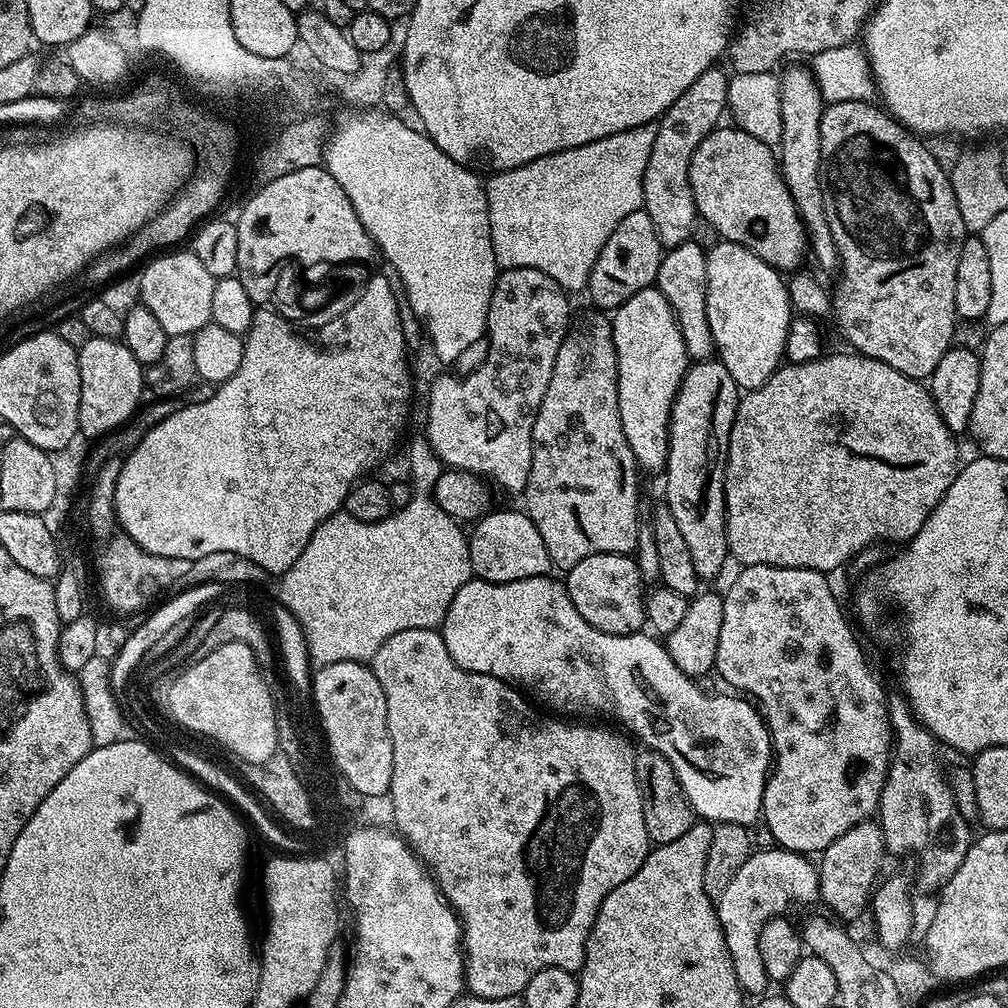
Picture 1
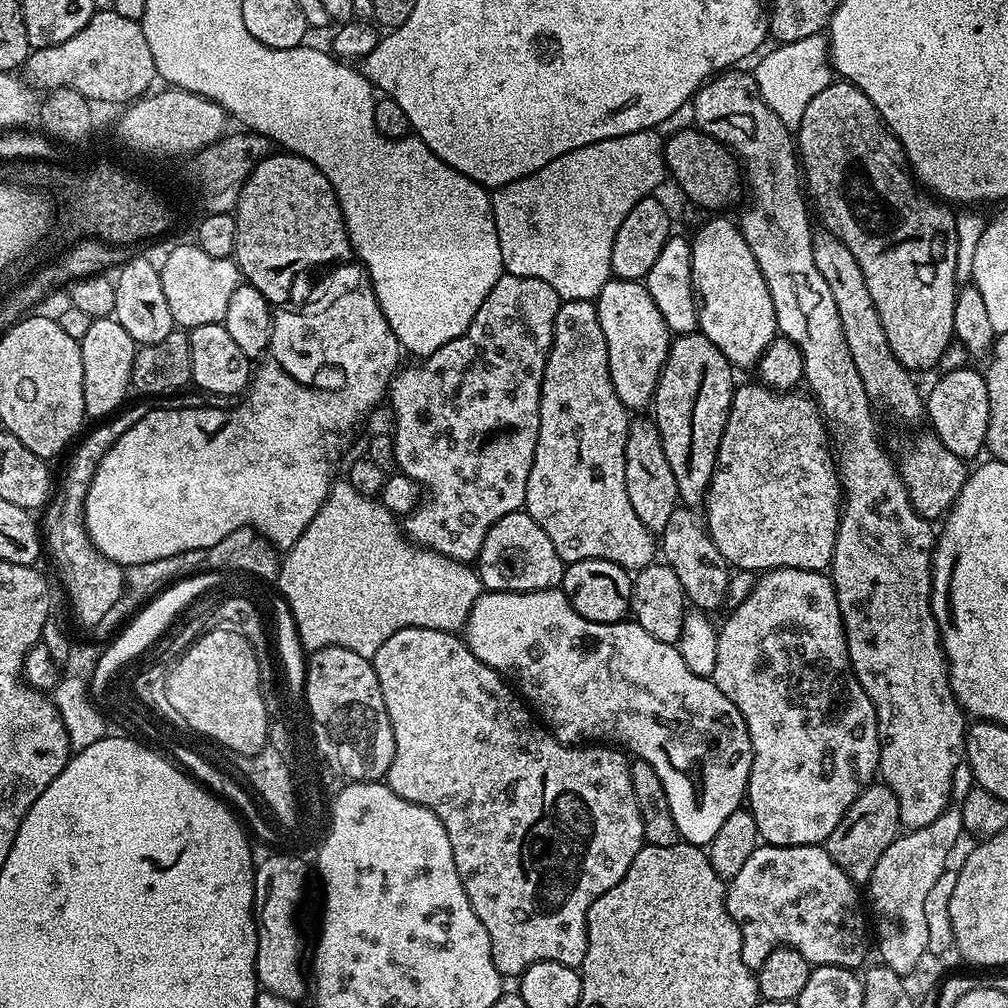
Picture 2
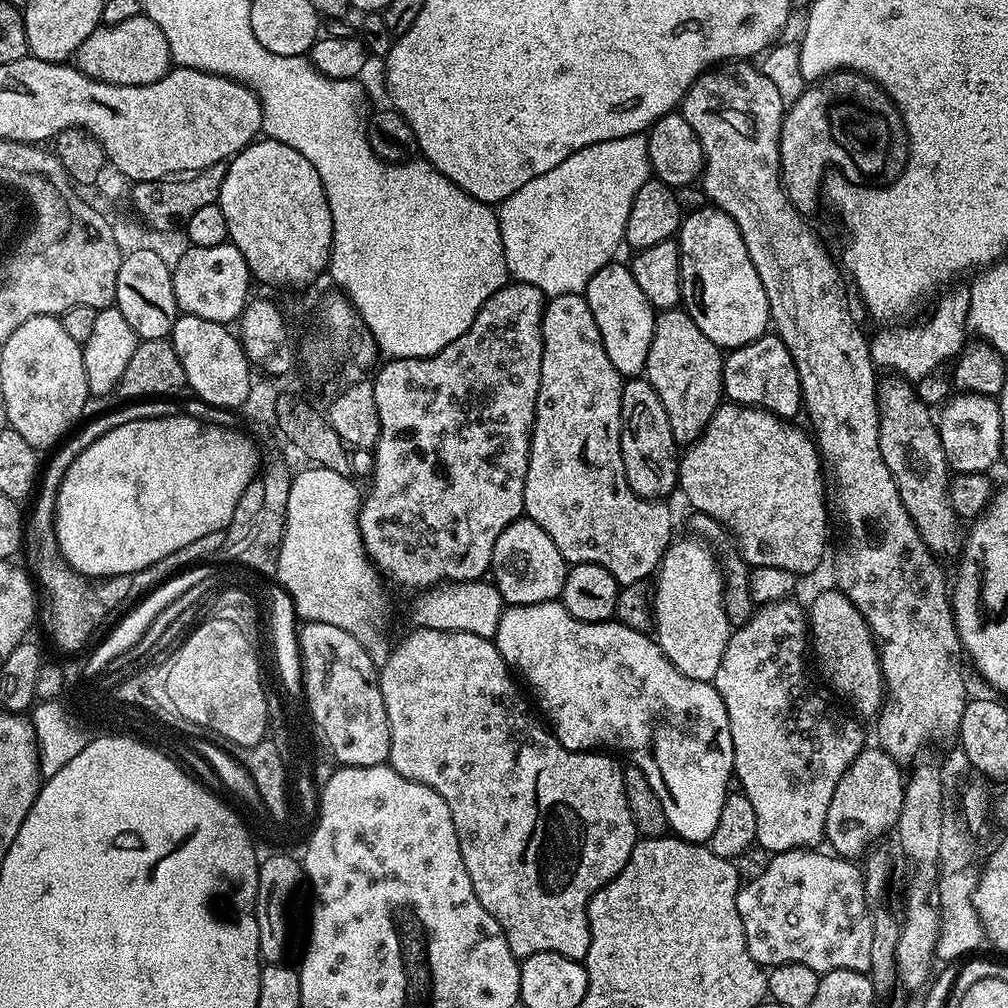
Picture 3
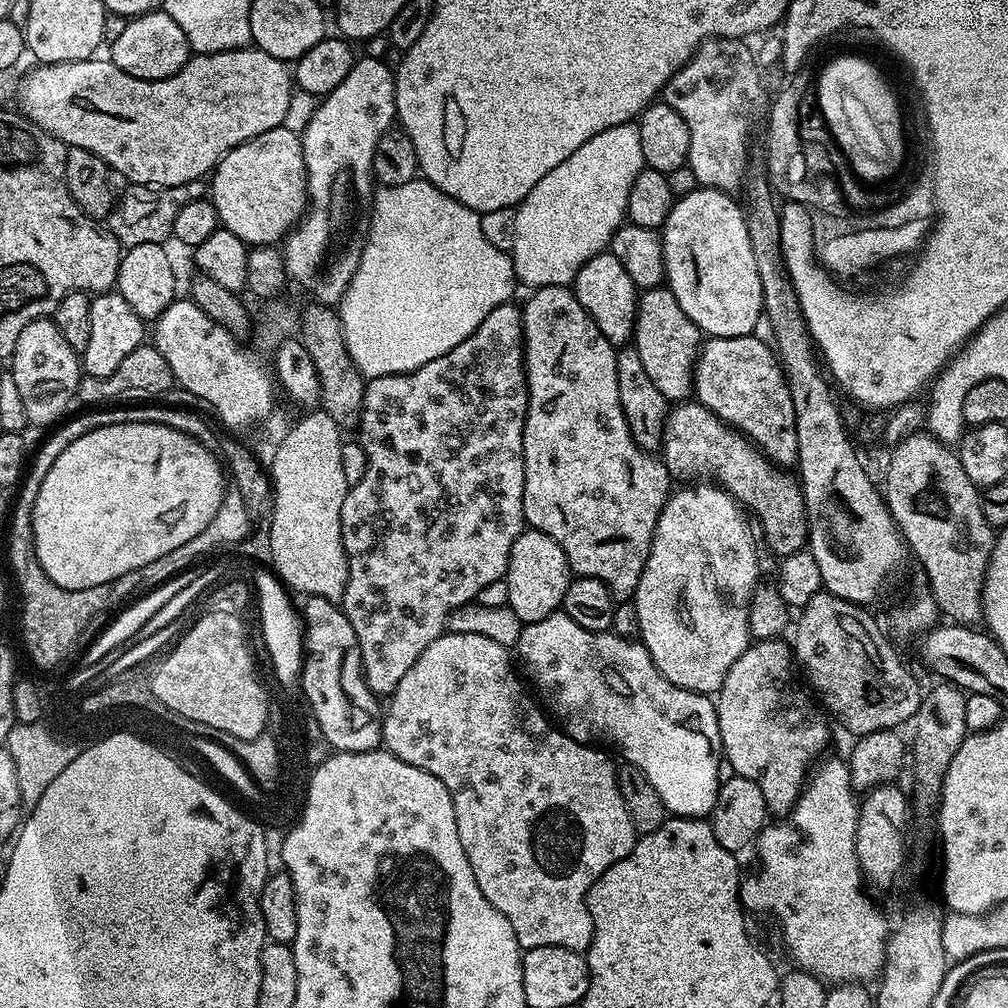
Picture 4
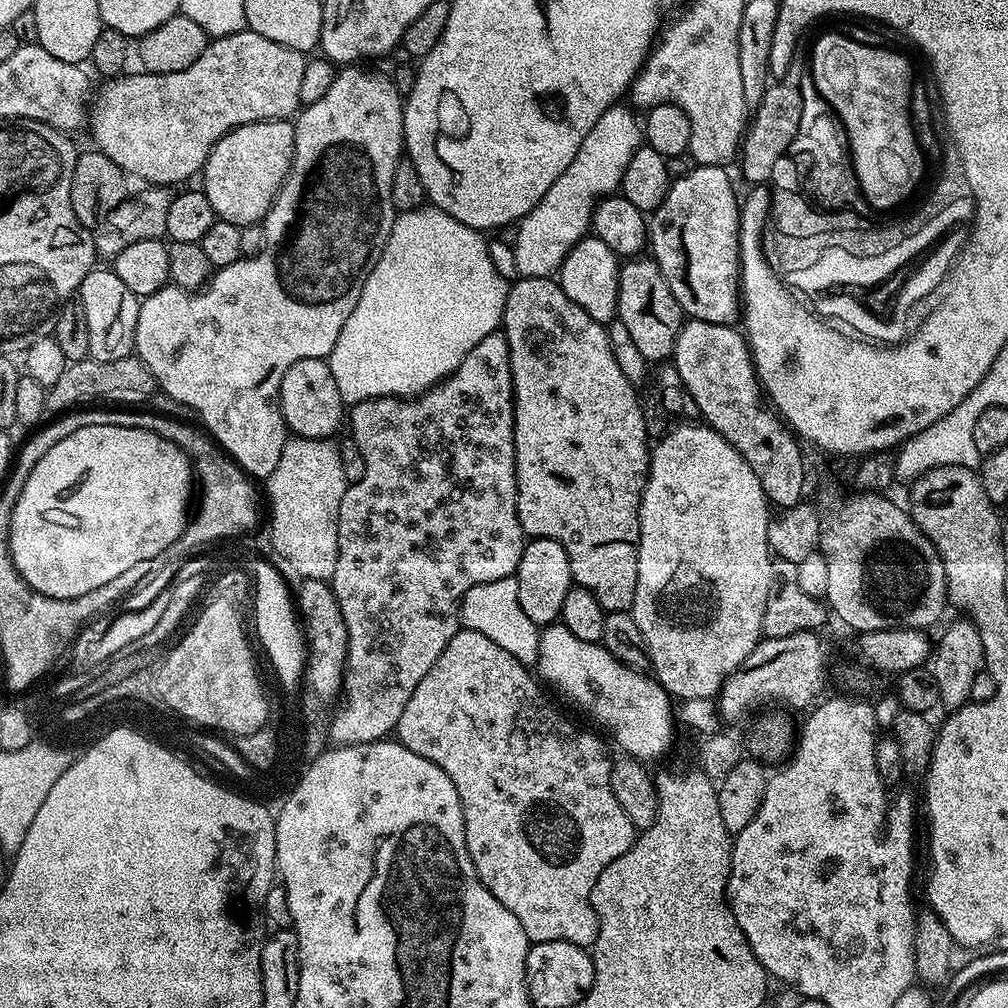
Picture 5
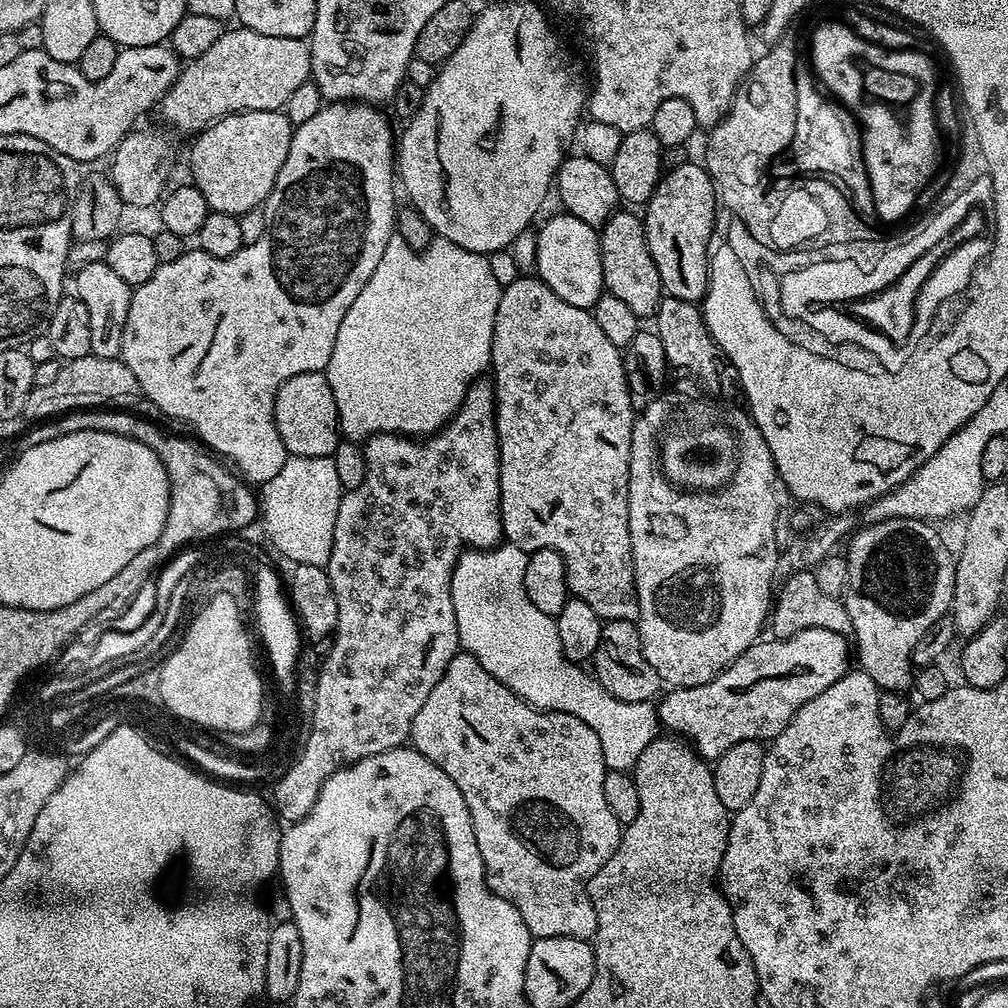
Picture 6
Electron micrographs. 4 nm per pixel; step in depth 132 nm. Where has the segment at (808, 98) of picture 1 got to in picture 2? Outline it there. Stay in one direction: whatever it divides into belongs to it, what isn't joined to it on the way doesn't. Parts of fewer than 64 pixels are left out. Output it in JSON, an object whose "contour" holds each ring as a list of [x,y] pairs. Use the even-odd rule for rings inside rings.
{"contour":[[[820,226],[813,231],[814,263],[826,278],[826,286],[830,286],[830,295],[838,306],[838,318],[842,321],[842,334],[846,334],[846,346],[850,346],[850,358],[854,358],[854,366],[858,366],[858,374],[862,378],[862,386],[866,386],[866,394],[873,405],[885,408],[892,416],[897,416],[904,424],[912,424],[915,420],[924,420],[926,416],[926,400],[922,388],[915,384],[913,373],[894,358],[890,350],[890,342],[886,342],[886,330],[882,330],[882,318],[878,318],[878,310],[874,306],[874,298],[870,298],[870,289],[866,286],[866,278],[862,275],[862,266],[858,266],[858,258],[850,254],[850,246],[835,236],[829,228]]]}

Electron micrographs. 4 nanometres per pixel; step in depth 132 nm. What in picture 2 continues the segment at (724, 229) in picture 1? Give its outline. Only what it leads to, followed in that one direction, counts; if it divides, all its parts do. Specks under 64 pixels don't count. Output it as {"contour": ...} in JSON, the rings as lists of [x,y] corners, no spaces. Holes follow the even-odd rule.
{"contour":[[[695,126],[684,128],[665,139],[664,166],[693,204],[715,210],[726,207],[739,192],[741,195],[742,169],[734,153]]]}

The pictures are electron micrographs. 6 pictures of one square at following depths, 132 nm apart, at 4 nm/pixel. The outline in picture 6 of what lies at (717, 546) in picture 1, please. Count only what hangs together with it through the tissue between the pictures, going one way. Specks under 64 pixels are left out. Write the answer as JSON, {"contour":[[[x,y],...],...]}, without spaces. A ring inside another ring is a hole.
{"contour":[[[617,210],[599,229],[602,278],[606,291],[614,294],[614,298],[622,298],[622,302],[626,302],[626,306],[630,306],[636,316],[652,318],[665,295],[664,283],[660,280],[658,266],[654,266],[654,258],[648,249],[643,219],[632,212],[635,211]]]}

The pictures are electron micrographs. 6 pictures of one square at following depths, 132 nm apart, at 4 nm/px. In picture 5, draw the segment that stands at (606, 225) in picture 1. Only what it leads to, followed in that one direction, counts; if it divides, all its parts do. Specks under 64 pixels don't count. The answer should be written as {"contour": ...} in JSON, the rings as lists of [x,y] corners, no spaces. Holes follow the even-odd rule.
{"contour":[[[617,102],[612,105],[598,122],[594,122],[590,134],[578,146],[578,154],[574,154],[574,162],[562,170],[558,182],[546,190],[542,202],[530,210],[530,214],[523,216],[515,229],[516,240],[514,239],[514,258],[518,258],[518,270],[520,276],[552,276],[559,273],[560,263],[564,261],[564,255],[577,244],[579,240],[589,235],[592,227],[592,212],[597,204],[606,196],[611,196],[617,191],[622,182],[622,174],[626,174],[626,166],[630,164],[630,158],[642,147],[642,124],[637,113],[631,107],[623,108],[623,103]]]}

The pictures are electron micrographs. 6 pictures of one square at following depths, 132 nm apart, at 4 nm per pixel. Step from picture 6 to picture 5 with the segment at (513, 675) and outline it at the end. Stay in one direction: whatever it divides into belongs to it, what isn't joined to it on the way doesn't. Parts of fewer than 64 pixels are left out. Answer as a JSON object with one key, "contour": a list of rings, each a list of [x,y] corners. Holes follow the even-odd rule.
{"contour":[[[515,576],[474,586],[464,595],[458,611],[463,627],[478,630],[478,634],[486,634],[490,642],[498,642],[498,646],[502,646],[506,654],[510,654],[525,666],[535,665],[541,629],[534,622],[530,622],[530,618],[526,618],[522,602],[518,602],[518,582]]]}

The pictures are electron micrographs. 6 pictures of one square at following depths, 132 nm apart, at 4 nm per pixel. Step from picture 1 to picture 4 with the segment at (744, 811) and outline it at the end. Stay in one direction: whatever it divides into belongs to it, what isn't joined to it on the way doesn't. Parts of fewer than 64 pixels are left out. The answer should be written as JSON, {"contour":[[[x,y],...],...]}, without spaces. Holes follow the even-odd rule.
{"contour":[[[563,610],[542,618],[542,622],[523,625],[520,629],[519,652],[521,658],[524,659],[525,666],[528,667],[529,674],[532,675],[533,682],[536,683],[537,690],[552,703],[553,713],[551,712],[551,715],[563,725],[562,730],[567,736],[574,738],[580,744],[597,744],[607,746],[609,749],[617,748],[624,755],[623,759],[627,763],[633,764],[635,768],[642,770],[642,774],[646,774],[648,781],[654,785],[654,790],[658,790],[658,798],[662,798],[665,809],[673,817],[704,818],[711,813],[712,807],[716,804],[716,795],[722,783],[722,775],[720,776],[720,764],[722,768],[720,731],[718,730],[716,706],[711,695],[682,690],[678,686],[671,684],[658,670],[658,666],[654,666],[654,662],[650,658],[646,646],[639,639],[618,636],[611,630],[606,632],[591,632],[582,626],[578,626],[578,622],[574,622],[574,618],[570,618]]]}

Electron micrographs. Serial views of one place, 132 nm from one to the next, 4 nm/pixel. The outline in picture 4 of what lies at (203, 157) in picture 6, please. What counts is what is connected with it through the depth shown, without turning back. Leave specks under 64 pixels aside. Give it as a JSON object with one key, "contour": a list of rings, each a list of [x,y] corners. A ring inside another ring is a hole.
{"contour":[[[281,126],[266,130],[266,134],[258,134],[258,138],[250,138],[227,152],[211,173],[210,199],[221,225],[234,233],[243,244],[279,245],[300,223],[308,204],[308,179],[301,137]]]}

